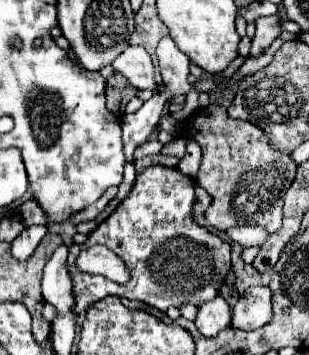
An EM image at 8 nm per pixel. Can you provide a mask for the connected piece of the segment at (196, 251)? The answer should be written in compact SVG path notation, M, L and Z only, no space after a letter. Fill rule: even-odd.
M146 167L138 173L130 195L118 205L116 211L112 211L108 219L104 219L104 223L100 223L88 235L86 243L70 247L68 273L74 285L72 313L76 317L86 313L92 303L108 295L138 299L150 307L156 307L158 311L166 311L168 307L182 307L186 303L200 307L218 295L228 271L232 269L232 247L194 221L194 187L194 179L174 167ZM96 243L108 245L116 255L124 259L132 273L132 279L128 283L118 285L104 275L80 273L76 269L78 253Z

